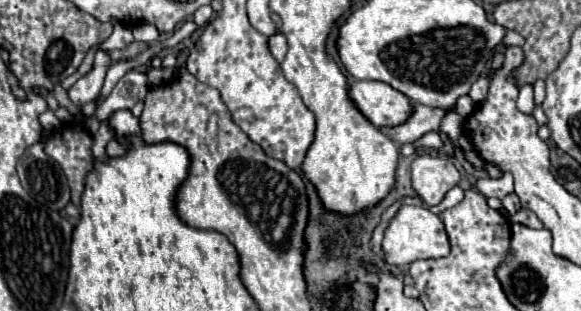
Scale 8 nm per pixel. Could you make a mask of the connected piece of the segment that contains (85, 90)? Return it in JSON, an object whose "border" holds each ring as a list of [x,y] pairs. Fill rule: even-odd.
{"border":[[[98,50],[92,72],[84,74],[84,76],[68,90],[68,98],[70,98],[74,104],[80,104],[80,106],[92,102],[94,98],[98,98],[98,94],[100,94],[100,90],[102,90],[102,84],[104,84],[104,76],[106,76],[108,66],[110,66],[108,54],[106,54],[104,50]]]}

